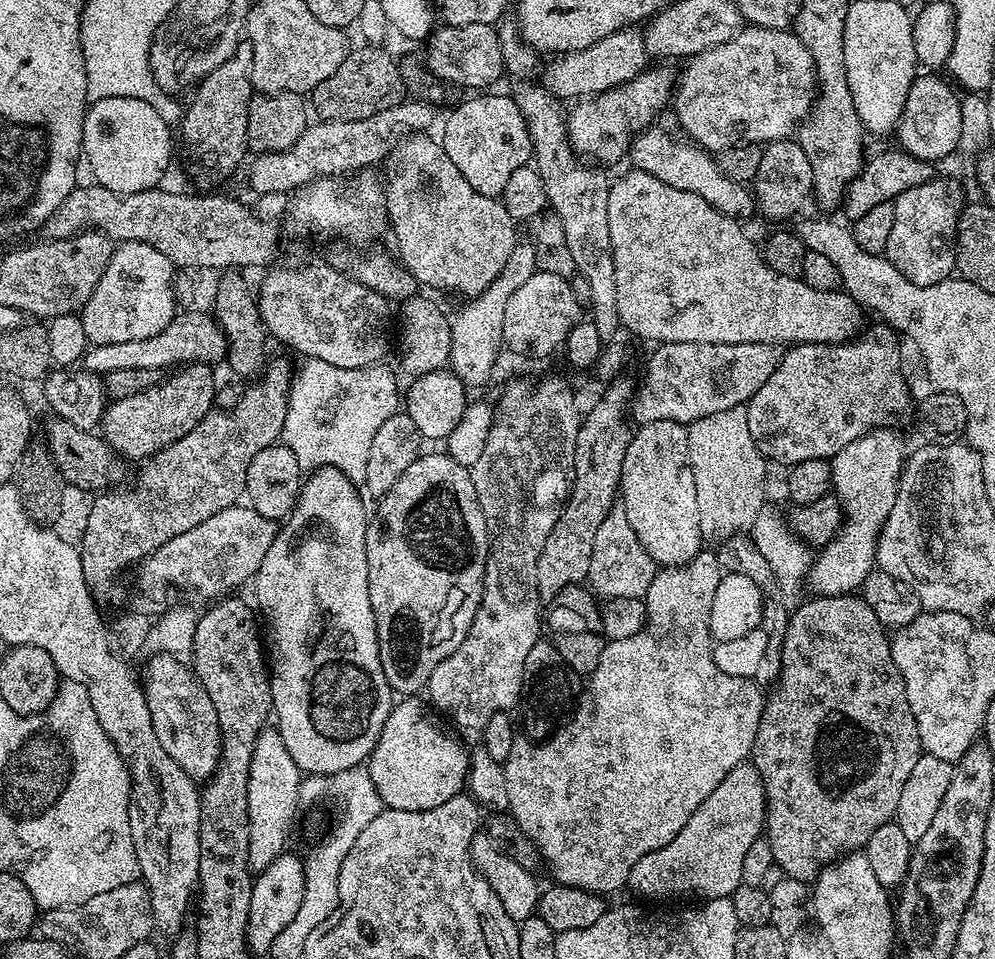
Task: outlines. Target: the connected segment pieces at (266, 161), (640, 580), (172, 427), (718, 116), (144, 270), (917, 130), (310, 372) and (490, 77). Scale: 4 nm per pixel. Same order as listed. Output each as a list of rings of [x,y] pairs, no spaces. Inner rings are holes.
[[[409,99],[398,106],[390,106],[390,110],[382,110],[382,114],[374,114],[374,118],[362,118],[354,122],[338,122],[337,120],[320,120],[313,123],[290,146],[281,152],[265,152],[255,157],[252,169],[248,172],[248,180],[256,192],[285,192],[291,194],[297,188],[303,188],[306,184],[313,184],[315,180],[325,178],[340,178],[345,174],[355,173],[357,170],[368,170],[371,164],[376,164],[387,157],[390,149],[413,133],[423,133],[432,124],[434,109],[431,104],[424,104],[420,100]]]
[[[613,507],[612,512],[606,514],[606,522],[598,526],[598,538],[594,538],[587,578],[591,591],[600,598],[643,598],[650,590],[657,571],[657,563],[641,546],[624,509]]]
[[[189,364],[172,374],[169,380],[167,377],[142,394],[111,401],[102,421],[104,439],[128,462],[143,462],[166,446],[178,442],[178,438],[190,434],[190,430],[194,430],[194,426],[198,426],[198,422],[213,411],[218,380],[212,377],[212,372],[207,364]]]
[[[744,26],[730,42],[691,57],[685,64],[688,65],[684,73],[679,73],[674,91],[676,120],[684,127],[683,135],[705,152],[719,154],[738,144],[763,145],[770,140],[787,140],[803,124],[816,102],[816,63],[792,30]]]
[[[146,242],[117,243],[94,294],[79,313],[89,345],[133,342],[162,334],[178,314],[177,275],[176,265],[154,246],[146,246]]]
[[[920,74],[910,86],[910,94],[906,94],[906,106],[896,124],[894,136],[900,139],[899,147],[914,158],[937,162],[959,149],[959,138],[965,122],[959,94],[942,77]]]
[[[312,359],[303,363],[292,378],[282,443],[294,450],[302,470],[337,468],[352,480],[363,481],[374,434],[402,404],[395,374],[383,363],[362,369],[342,369]]]
[[[444,24],[437,27],[428,37],[426,47],[428,47],[428,56],[426,55],[428,69],[438,78],[442,78],[445,84],[455,86],[457,89],[460,87],[472,88],[468,90],[488,90],[500,75],[505,75],[499,34],[491,24],[466,26]]]

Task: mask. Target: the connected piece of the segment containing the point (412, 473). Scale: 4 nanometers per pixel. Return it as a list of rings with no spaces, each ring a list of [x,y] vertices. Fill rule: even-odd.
[[[443,451],[421,454],[416,457],[410,466],[406,466],[406,474],[398,478],[398,482],[379,501],[380,509],[374,512],[374,519],[368,525],[366,534],[366,562],[368,563],[368,589],[370,590],[370,606],[374,610],[374,622],[378,630],[378,646],[382,658],[382,670],[386,674],[386,682],[390,682],[393,693],[408,698],[425,687],[434,674],[434,666],[442,662],[444,658],[450,658],[458,646],[466,638],[470,626],[474,622],[474,614],[482,602],[484,593],[484,571],[486,570],[486,558],[488,557],[488,531],[486,530],[486,518],[482,518],[482,506],[478,502],[478,494],[474,490],[474,482],[469,469],[463,468],[454,458],[450,458]]]

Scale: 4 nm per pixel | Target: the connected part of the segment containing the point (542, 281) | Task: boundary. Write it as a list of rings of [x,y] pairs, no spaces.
[[[537,270],[514,294],[510,294],[503,319],[503,343],[521,357],[548,356],[555,348],[556,351],[563,349],[570,330],[582,319],[580,312],[582,305],[574,298],[569,277]]]

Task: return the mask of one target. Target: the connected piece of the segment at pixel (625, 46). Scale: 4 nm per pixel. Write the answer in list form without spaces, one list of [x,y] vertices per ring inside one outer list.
[[[625,26],[606,38],[586,46],[582,50],[557,55],[544,68],[539,83],[561,102],[577,98],[595,97],[622,83],[630,82],[636,75],[649,67],[650,57],[644,45],[643,35],[635,27]]]

